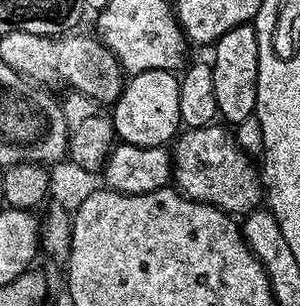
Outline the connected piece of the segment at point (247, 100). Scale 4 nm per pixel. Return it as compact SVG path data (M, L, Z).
M242 23L229 29L213 45L215 56L209 59L213 73L213 94L217 96L217 109L228 124L237 125L245 117L256 114L259 106L259 56L261 40L251 23Z

